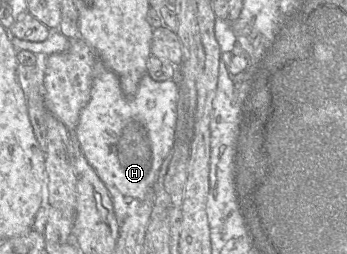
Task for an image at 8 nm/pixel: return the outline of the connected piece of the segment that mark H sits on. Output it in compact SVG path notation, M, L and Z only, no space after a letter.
M105 68L102 72L100 72L93 81L91 87L90 99L80 114L80 118L75 128L74 135L77 137L79 141L81 150L85 158L87 159L89 164L94 168L94 170L97 172L98 176L100 177L100 179L108 189L112 198L114 212L118 222L120 223L120 226L123 223L123 221L135 211L135 209L138 207L141 201L143 201L145 197L149 194L149 192L153 189L153 185L156 182L160 168L164 160L167 158L167 156L170 154L170 152L173 149L175 143L175 130L177 122L178 95L179 95L179 84L175 79L158 82L153 80L147 74L144 75L143 78L141 79L135 96L131 98L128 98L124 95L121 88L119 77L114 71L111 71L109 68Z

